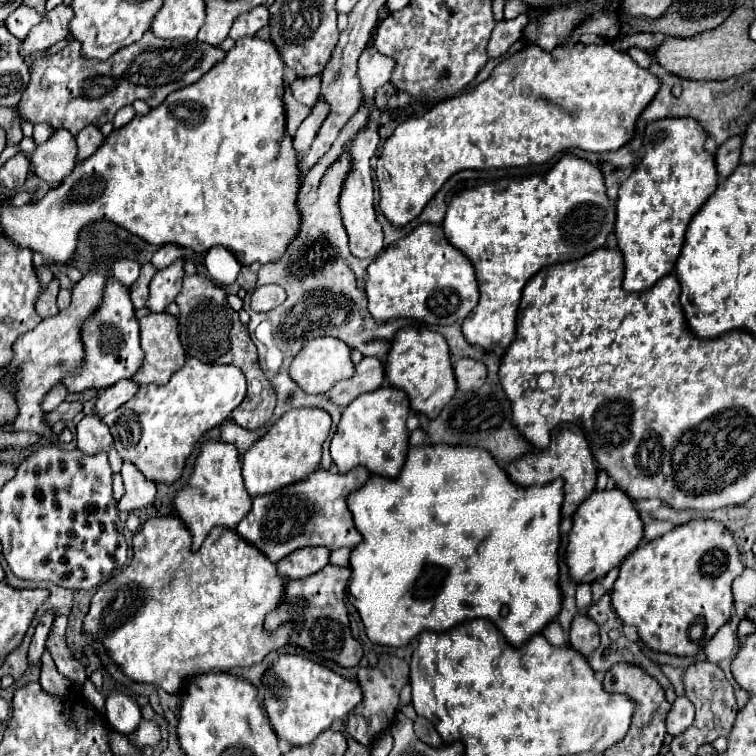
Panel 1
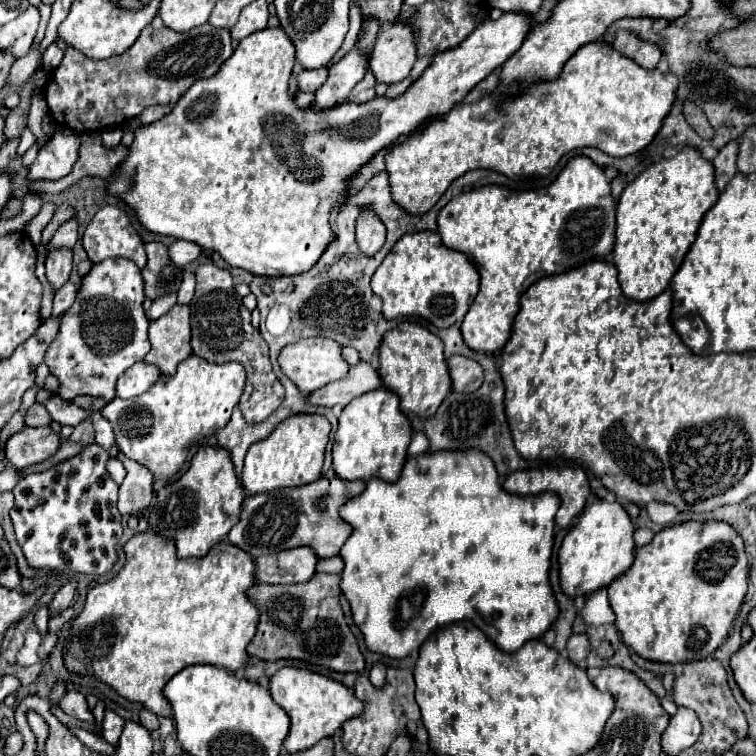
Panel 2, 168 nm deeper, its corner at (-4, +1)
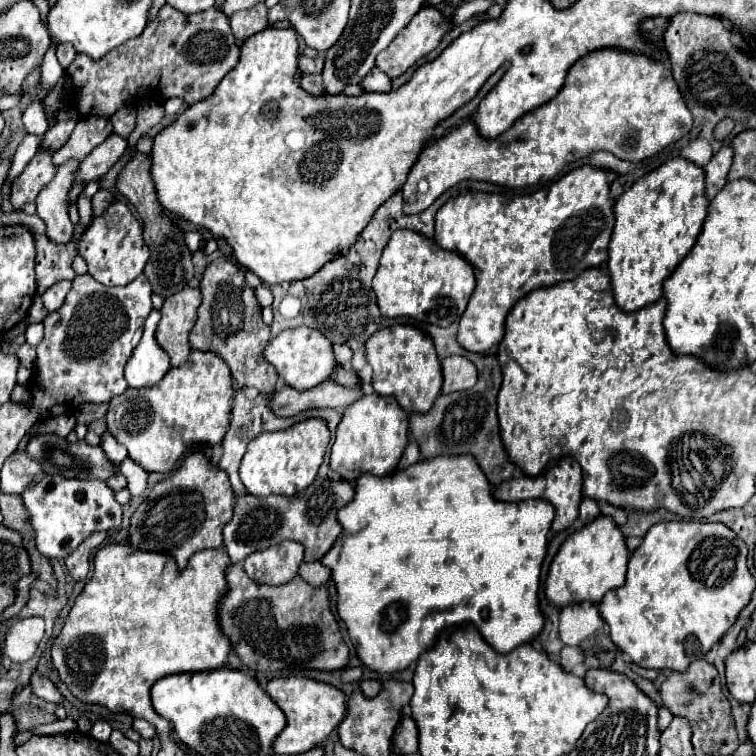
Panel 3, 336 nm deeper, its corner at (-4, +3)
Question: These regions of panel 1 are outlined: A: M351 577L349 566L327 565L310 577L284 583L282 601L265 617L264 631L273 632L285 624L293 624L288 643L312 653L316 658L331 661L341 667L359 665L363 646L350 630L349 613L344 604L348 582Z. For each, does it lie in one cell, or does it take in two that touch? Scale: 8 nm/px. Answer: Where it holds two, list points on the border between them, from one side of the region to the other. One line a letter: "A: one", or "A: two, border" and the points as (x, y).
A: one

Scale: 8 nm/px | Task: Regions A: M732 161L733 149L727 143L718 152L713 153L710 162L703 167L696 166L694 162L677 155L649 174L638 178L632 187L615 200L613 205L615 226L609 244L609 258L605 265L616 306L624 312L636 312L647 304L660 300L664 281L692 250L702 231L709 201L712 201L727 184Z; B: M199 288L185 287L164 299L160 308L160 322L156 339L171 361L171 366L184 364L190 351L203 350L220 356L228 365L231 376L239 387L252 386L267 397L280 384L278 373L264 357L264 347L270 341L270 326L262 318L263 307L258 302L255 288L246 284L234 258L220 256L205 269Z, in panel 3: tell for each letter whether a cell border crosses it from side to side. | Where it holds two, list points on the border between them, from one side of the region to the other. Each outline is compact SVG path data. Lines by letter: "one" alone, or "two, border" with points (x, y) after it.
A: two, border (703, 167), (704, 195), (709, 200)
B: two, border (199, 288), (201, 302), (196, 310), (196, 319), (188, 335), (189, 345), (192, 349)

